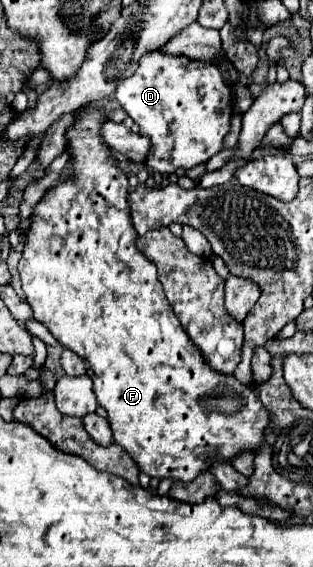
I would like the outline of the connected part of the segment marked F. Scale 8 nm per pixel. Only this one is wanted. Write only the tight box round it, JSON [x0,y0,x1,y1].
[18,109,268,481]

